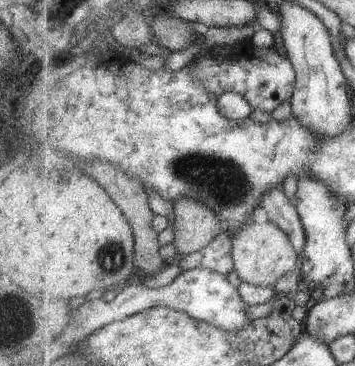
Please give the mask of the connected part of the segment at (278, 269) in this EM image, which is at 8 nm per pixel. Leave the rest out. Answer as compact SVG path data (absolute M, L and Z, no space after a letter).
M270 220L265 224L252 222L245 225L232 239L232 256L234 270L242 282L261 287L272 287L281 276L294 271L300 262L291 238Z

